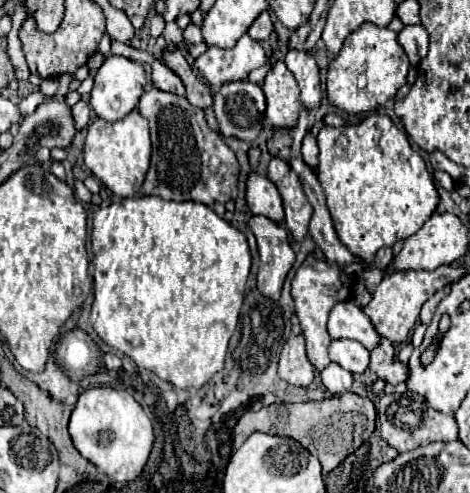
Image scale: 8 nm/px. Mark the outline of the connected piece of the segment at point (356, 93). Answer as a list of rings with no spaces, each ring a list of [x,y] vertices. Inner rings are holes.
[[[365,22],[359,30],[351,32],[345,38],[341,52],[329,64],[327,70],[329,104],[335,106],[337,110],[355,116],[371,112],[397,94],[397,90],[405,84],[407,68],[409,58],[405,56],[405,50],[397,42],[397,32]]]

